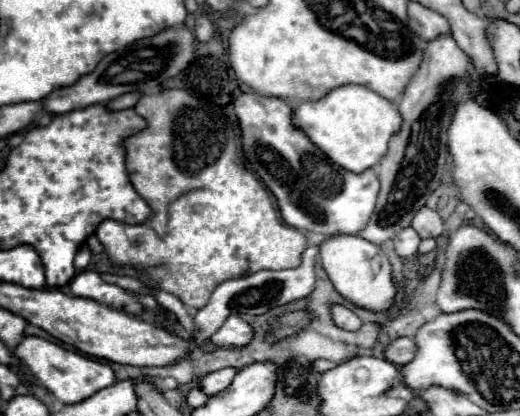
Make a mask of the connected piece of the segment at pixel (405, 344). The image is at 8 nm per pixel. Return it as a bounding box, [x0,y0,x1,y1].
[384,338,416,366]

